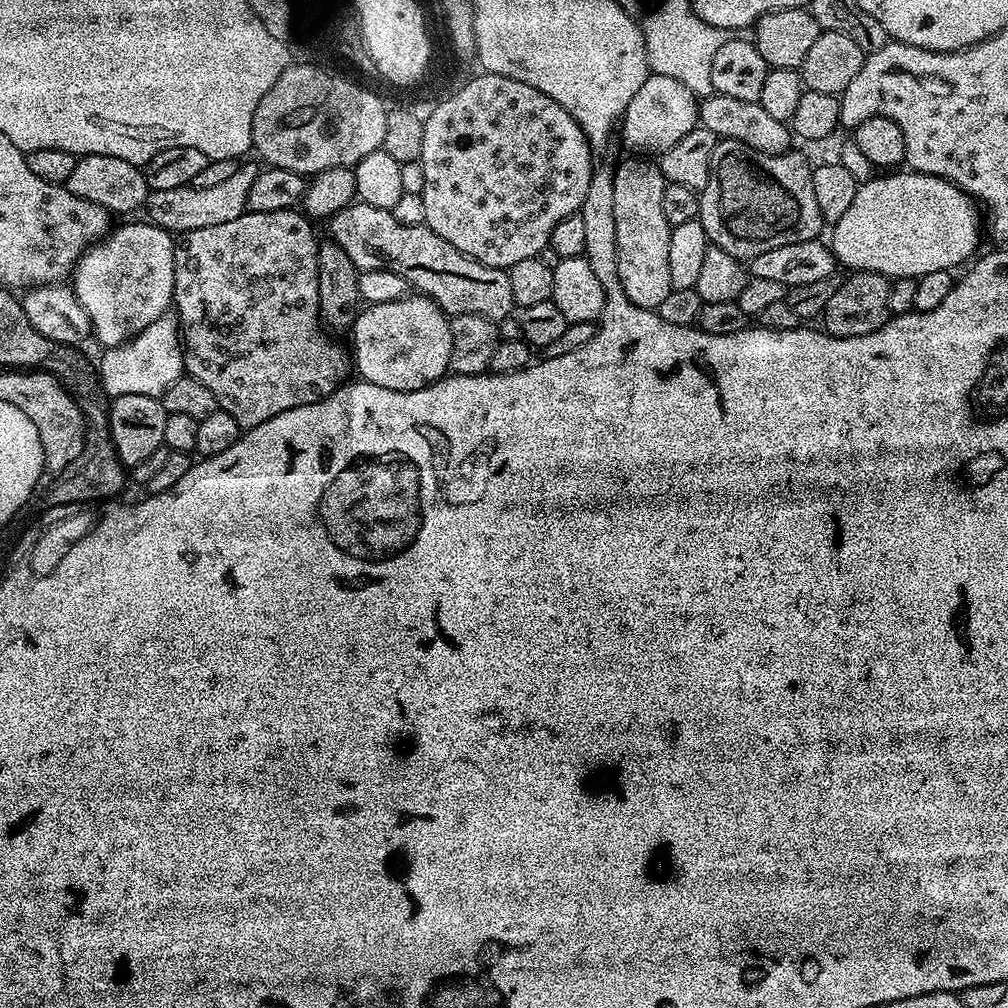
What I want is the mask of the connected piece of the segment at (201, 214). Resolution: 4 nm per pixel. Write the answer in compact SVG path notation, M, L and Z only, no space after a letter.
M241 163L235 174L231 175L226 182L215 184L213 187L198 189L189 186L178 190L149 192L146 205L147 219L173 234L183 234L190 230L206 230L206 226L218 226L221 222L230 222L248 211L250 186L254 186L257 175L258 168L252 164Z

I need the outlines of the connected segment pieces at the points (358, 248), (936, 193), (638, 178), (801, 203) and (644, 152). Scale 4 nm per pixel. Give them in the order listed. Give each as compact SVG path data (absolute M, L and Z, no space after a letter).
M353 202L347 208L338 210L327 221L328 228L332 231L331 243L336 244L346 252L346 258L354 262L357 270L369 272L370 270L390 270L402 278L419 295L429 296L437 306L449 317L461 316L462 314L478 314L487 320L497 322L505 320L513 315L514 294L510 294L510 278L503 268L486 266L474 258L459 252L446 238L438 238L434 230L430 230L424 224L418 226L402 226L398 218L394 218L387 208L378 206L366 206L359 202Z
M896 170L863 181L853 204L830 232L832 253L848 270L915 278L934 270L956 270L963 260L971 261L977 255L980 232L982 236L982 212L957 184L925 172Z
M630 158L615 165L614 178L614 227L618 233L616 251L616 278L628 303L638 308L658 310L666 294L672 292L670 282L670 234L673 227L662 214L664 176L659 163L648 158Z
M717 139L714 146L714 154L710 158L710 178L706 182L703 192L700 193L700 215L698 219L702 222L702 226L706 230L709 241L715 247L726 250L726 254L730 254L736 260L741 262L750 262L754 258L758 258L758 254L766 254L766 250L778 250L778 246L790 246L790 242L806 242L807 240L817 239L821 235L820 228L825 227L822 214L818 210L818 202L814 198L814 182L812 181L813 165L808 164L808 160L802 153L797 150L789 150L779 152L776 156L769 152L759 152L750 146L746 146L737 140Z
M651 73L620 120L625 146L640 156L659 156L685 137L699 123L699 101L682 82Z

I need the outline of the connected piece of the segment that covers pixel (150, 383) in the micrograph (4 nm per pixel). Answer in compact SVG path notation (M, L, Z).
M172 314L158 317L150 322L150 326L146 326L146 330L125 344L120 344L117 348L104 348L102 354L104 357L100 364L98 360L100 381L112 398L126 394L146 394L160 398L177 378L185 375L180 322Z

